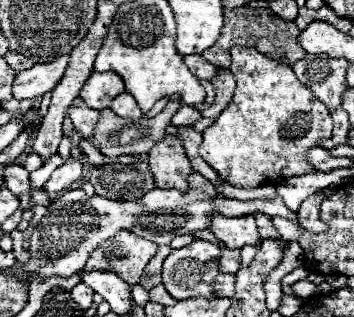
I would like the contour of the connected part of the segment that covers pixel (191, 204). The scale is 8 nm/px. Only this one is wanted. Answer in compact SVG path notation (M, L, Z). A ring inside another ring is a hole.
M70 189L62 197L58 197L48 207L48 215L40 219L30 237L30 259L22 265L22 279L28 283L32 275L36 277L70 277L84 269L92 249L102 245L108 237L116 235L120 229L128 229L138 237L150 239L156 245L168 245L174 235L194 233L198 229L206 229L212 213L222 213L228 217L242 217L252 213L266 213L270 217L280 215L292 219L298 225L298 217L284 205L282 197L276 195L270 199L254 199L254 201L238 201L226 197L210 197L202 191L190 189L182 193L178 189L152 189L144 193L136 201L110 201L104 197L88 197L82 189Z

